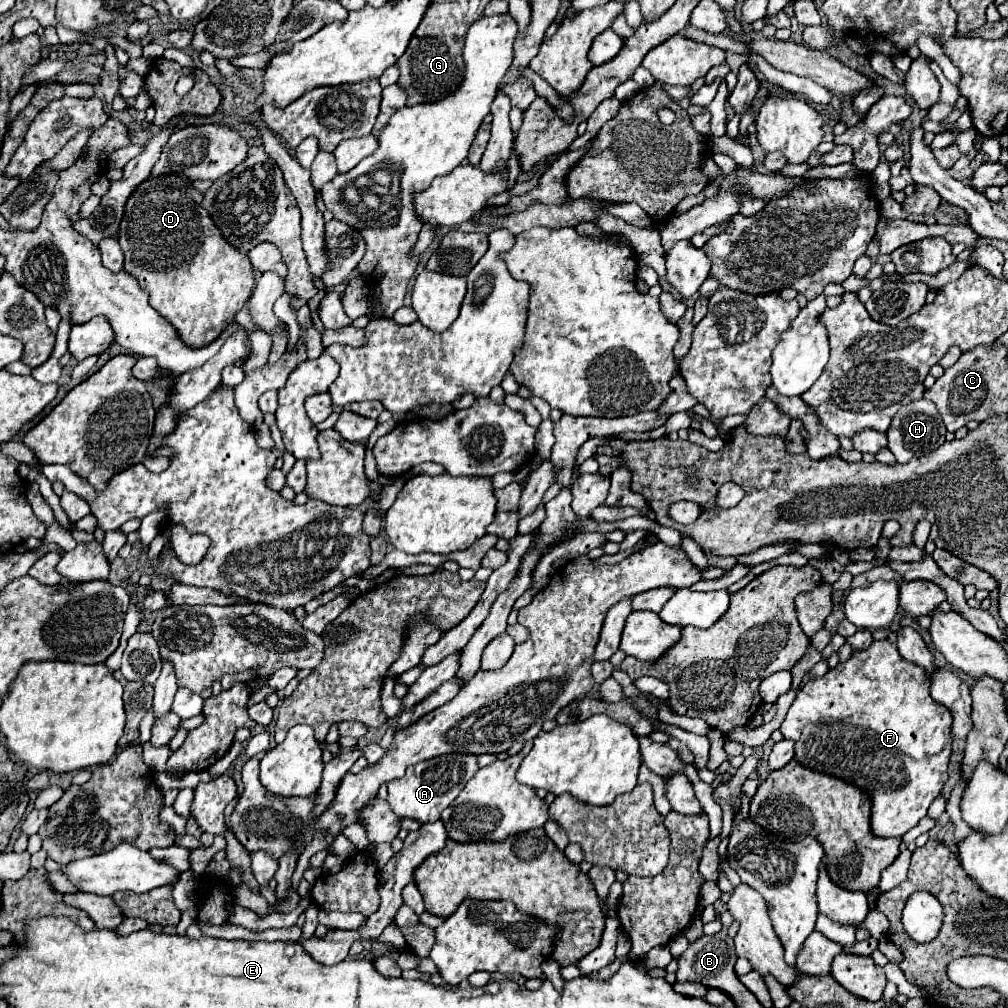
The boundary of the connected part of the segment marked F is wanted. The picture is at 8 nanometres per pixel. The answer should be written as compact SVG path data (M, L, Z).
M873 641L867 649L853 651L849 661L839 663L823 677L807 681L795 695L781 725L783 737L795 741L797 763L843 779L869 795L871 833L875 837L901 837L915 827L947 783L953 719L943 705L931 699L927 683L923 669L901 659L895 643Z

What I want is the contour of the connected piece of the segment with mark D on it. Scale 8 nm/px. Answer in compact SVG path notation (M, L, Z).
M159 177L147 179L137 187L125 205L125 217L119 229L119 245L125 253L125 271L139 281L139 287L149 293L151 305L163 315L175 329L187 347L201 349L213 343L229 323L235 321L237 311L243 309L251 295L255 275L245 253L233 251L233 247L221 237L207 211L201 207L203 193L191 187L185 177Z

